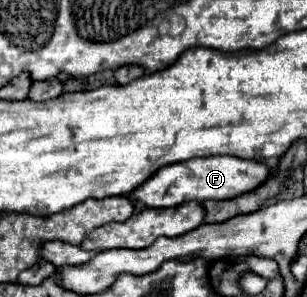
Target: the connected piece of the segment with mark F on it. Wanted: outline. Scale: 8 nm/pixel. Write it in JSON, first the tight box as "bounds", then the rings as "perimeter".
{"bounds":[131,156,271,208],"perimeter":[[[209,156],[209,158],[193,158],[189,162],[169,164],[157,174],[153,174],[143,186],[139,186],[131,198],[141,200],[143,204],[154,208],[173,208],[183,202],[204,202],[206,200],[229,200],[247,190],[255,190],[269,178],[271,170],[257,160],[241,160],[233,156]]]}

